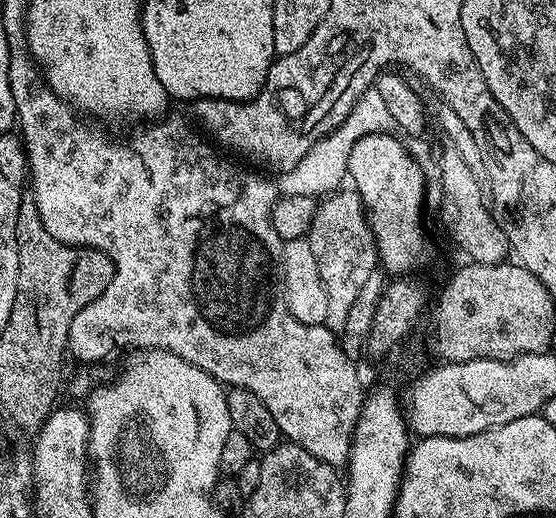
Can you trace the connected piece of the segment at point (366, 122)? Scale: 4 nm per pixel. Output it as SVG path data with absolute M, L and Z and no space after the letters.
M358 95L354 104L355 106L350 110L345 124L339 125L330 136L325 136L322 140L315 141L314 144L312 141L301 153L296 166L276 177L275 183L280 195L321 198L342 187L342 185L340 186L341 179L343 181L346 179L349 170L351 146L359 138L371 133L372 128L377 130L377 124L381 124L381 120L373 120L373 112L377 112L377 108L373 108L373 100L364 100L361 95Z

